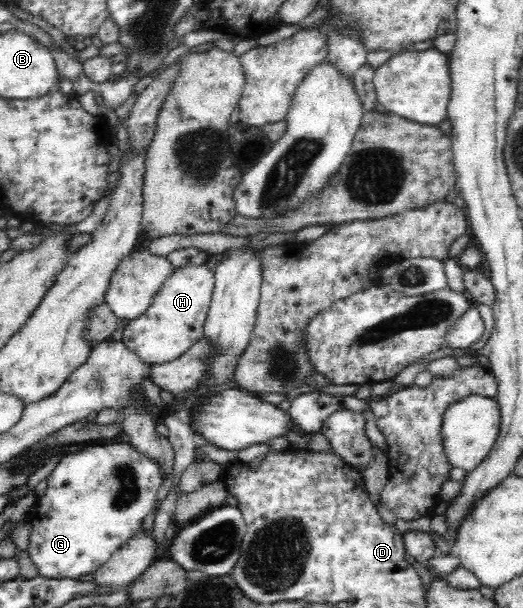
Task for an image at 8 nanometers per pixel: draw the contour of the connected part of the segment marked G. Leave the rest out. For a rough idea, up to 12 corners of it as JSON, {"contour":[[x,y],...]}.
{"contour":[[122,438],[63,455],[30,512],[46,579],[93,574],[165,481]]}

